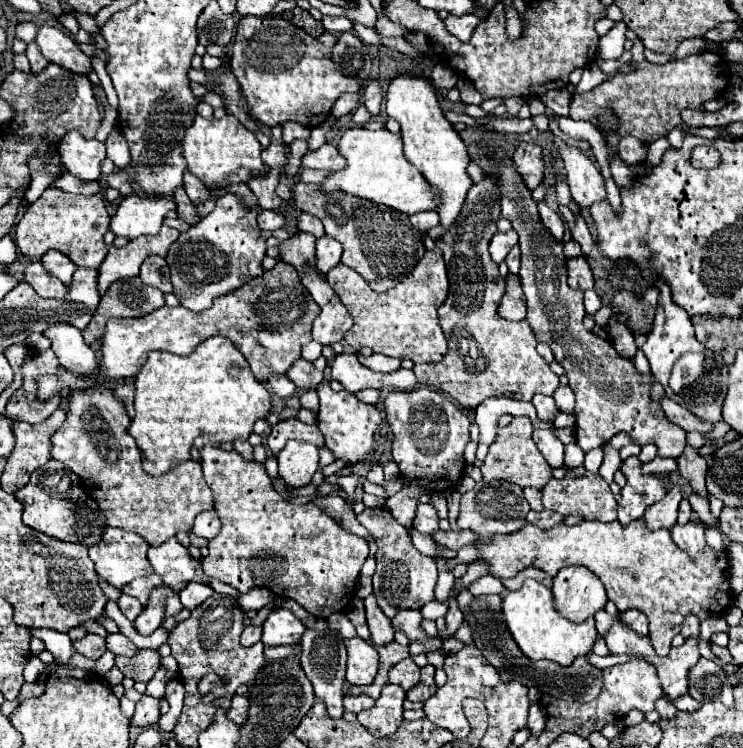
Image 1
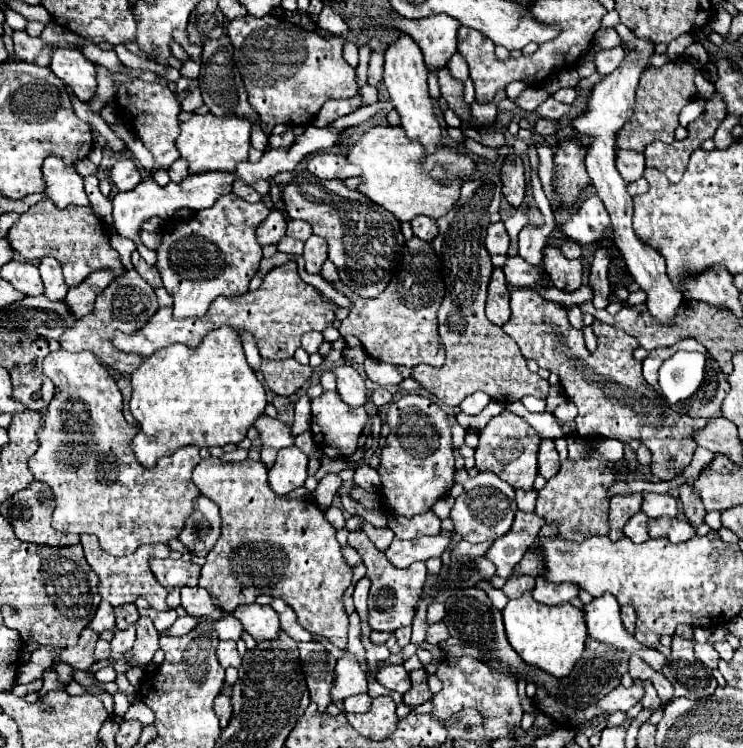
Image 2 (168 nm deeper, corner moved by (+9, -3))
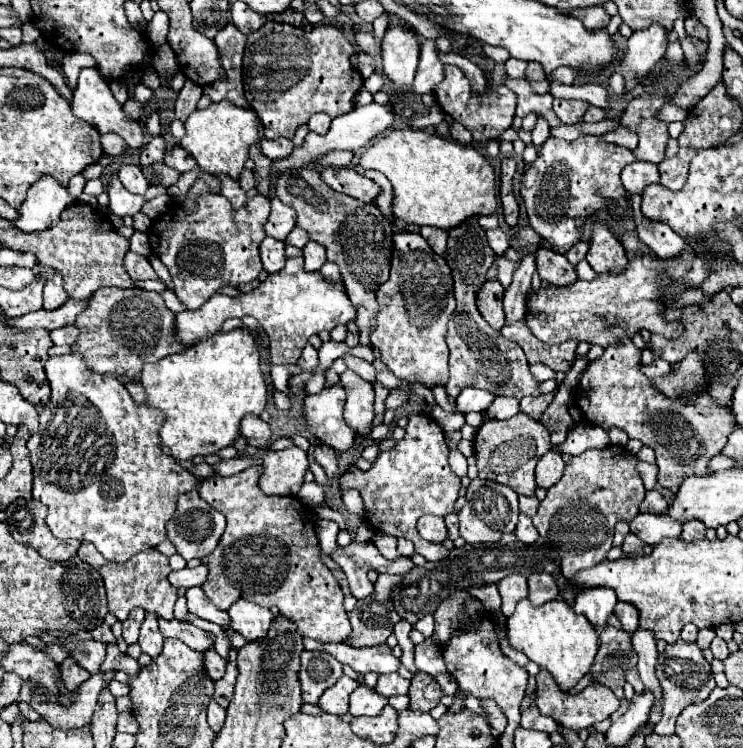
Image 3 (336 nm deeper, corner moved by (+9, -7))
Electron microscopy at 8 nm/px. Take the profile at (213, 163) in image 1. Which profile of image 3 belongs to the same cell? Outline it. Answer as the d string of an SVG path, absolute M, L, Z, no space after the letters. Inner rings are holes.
M221 100L217 104L211 104L205 110L195 110L187 118L185 122L187 134L179 144L197 160L197 166L203 172L227 174L233 180L237 180L239 174L243 172L243 164L249 156L251 144L255 144L255 140L259 138L257 126L259 126L259 120L253 110L237 108L231 102Z

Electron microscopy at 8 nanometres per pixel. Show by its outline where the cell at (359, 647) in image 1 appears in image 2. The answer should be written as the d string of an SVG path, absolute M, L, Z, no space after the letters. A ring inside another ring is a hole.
M347 652L345 658L337 660L335 680L331 686L331 700L343 702L345 698L349 698L353 694L361 694L361 692L367 692L365 672L361 670L357 658Z

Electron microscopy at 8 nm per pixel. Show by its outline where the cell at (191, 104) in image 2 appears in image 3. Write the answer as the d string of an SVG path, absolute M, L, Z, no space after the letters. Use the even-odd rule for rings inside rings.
M185 80L185 86L179 92L179 98L175 102L175 116L185 122L189 118L191 112L195 112L195 106L199 102L199 98L203 96L203 86L195 84L193 80Z

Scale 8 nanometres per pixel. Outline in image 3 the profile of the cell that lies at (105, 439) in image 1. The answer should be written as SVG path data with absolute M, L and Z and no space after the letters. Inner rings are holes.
M67 354L67 356L51 356L45 362L45 374L51 386L51 398L49 404L43 406L43 412L39 414L39 432L33 434L27 442L29 454L31 454L31 464L33 464L33 498L41 500L43 504L47 504L49 512L49 528L53 532L55 538L59 540L69 540L69 538L77 538L77 540L87 540L93 542L95 548L109 558L111 562L127 562L133 554L145 550L145 548L155 548L157 544L161 544L163 540L167 540L167 532L165 532L165 524L171 520L173 512L177 512L177 496L185 494L193 488L197 488L197 476L191 474L189 470L185 470L183 466L179 466L179 462L171 456L165 456L159 448L159 426L163 422L161 412L155 412L153 408L145 408L145 404L135 404L129 396L129 392L125 390L125 386L115 378L115 376L107 376L107 374L97 374L91 368L87 368L85 360L81 360L79 354ZM75 398L83 398L83 402L89 404L71 404Z

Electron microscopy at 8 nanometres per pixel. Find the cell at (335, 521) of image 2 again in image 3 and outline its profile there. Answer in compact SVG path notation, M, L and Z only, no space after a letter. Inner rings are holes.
M319 520L317 522L317 536L321 542L321 550L332 557L335 548L337 548L337 534L339 534L339 526L331 520Z

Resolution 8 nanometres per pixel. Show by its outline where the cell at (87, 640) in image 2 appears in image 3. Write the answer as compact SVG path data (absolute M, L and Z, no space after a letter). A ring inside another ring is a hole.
M67 658L63 664L61 664L61 676L63 676L63 682L67 686L69 692L73 692L81 682L85 682L91 674L85 672L85 668L81 668L73 658Z

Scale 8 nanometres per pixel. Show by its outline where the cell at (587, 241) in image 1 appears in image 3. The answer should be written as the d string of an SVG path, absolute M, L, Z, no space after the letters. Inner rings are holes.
M543 118L537 120L537 124L535 124L533 132L531 132L531 138L533 138L533 146L535 146L537 150L541 150L545 138L549 138L549 124L547 124Z

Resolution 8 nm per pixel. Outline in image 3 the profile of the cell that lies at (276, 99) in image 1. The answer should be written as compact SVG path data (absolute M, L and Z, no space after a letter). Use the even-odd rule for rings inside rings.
M269 20L257 32L249 34L243 56L243 86L247 102L257 112L257 116L265 126L265 138L267 140L275 140L279 136L291 138L297 126L307 124L307 120L315 112L325 112L331 118L347 114L353 108L355 92L363 86L363 78L349 62L349 56L353 52L355 52L353 44L331 24L319 24L311 32L305 32L301 28Z

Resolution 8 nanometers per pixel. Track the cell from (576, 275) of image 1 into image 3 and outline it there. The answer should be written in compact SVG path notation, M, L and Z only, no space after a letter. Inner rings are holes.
M539 248L535 252L537 260L537 272L543 282L553 284L553 286L567 286L575 284L577 280L577 270L567 262L567 258L559 252L553 252L549 248Z

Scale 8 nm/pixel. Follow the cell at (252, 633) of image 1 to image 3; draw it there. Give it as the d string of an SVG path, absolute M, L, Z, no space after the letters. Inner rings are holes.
M213 648L209 652L205 652L205 670L211 676L211 680L219 680L225 674L227 668L227 660L217 656L217 652L213 652Z

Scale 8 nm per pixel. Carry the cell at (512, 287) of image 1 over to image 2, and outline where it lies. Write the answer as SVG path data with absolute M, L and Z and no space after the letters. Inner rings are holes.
M495 268L493 274L491 274L485 310L487 310L487 318L497 326L503 326L511 316L507 280L505 280L505 274L503 274L501 268Z

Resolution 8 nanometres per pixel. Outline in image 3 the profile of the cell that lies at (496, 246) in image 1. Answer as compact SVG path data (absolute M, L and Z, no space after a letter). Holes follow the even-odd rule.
M501 228L487 230L487 242L495 250L497 256L503 256L509 250L509 240L507 240L507 236L505 236L505 232Z

